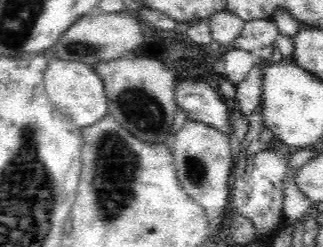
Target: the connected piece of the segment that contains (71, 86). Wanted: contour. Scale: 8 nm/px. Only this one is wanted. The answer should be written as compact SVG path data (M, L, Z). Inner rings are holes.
M51 60L44 73L46 93L52 103L70 116L79 128L94 125L108 113L108 96L104 92L104 82L92 66L79 61Z

